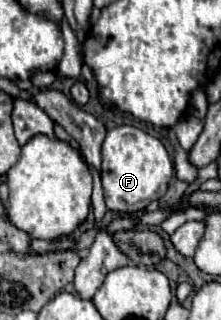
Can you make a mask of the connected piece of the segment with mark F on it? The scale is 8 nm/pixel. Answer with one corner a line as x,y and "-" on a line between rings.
118,125
106,133
102,143
102,187
108,209
118,213
142,211
166,193
172,175
174,165
160,139
132,125

